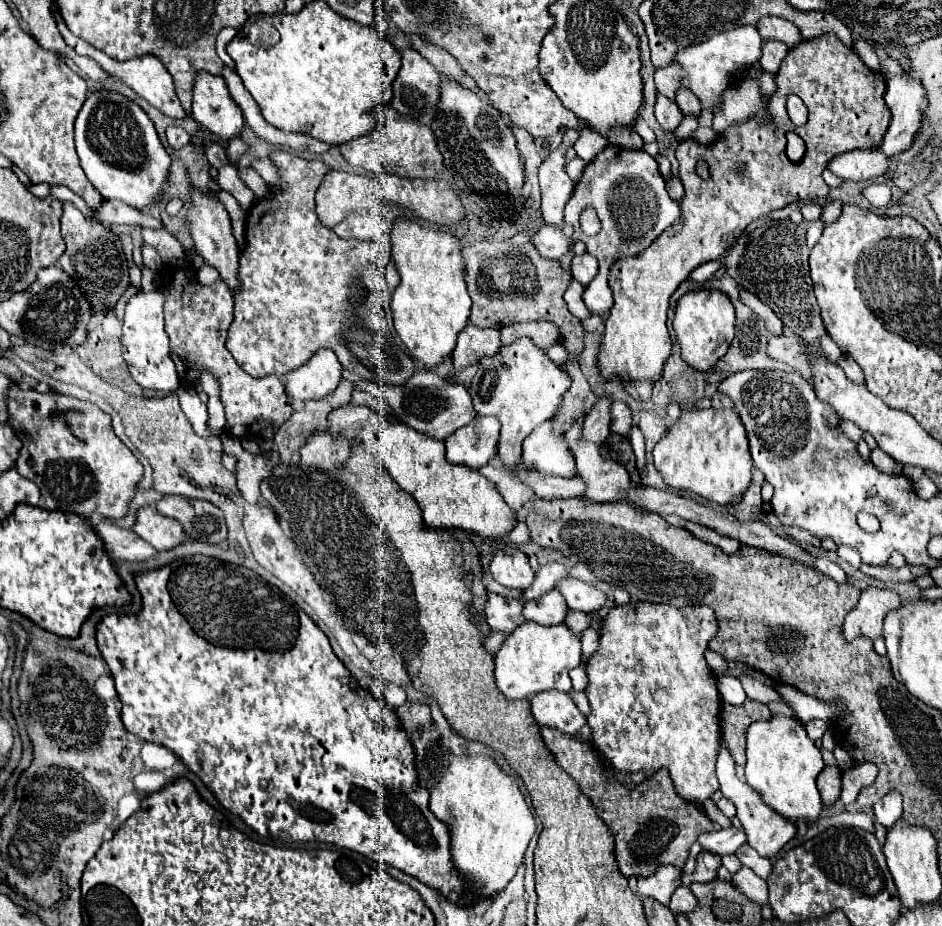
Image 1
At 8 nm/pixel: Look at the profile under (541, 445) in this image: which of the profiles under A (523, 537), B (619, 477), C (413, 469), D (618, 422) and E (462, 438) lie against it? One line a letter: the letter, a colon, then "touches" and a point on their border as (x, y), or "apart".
A: apart
B: touches (572, 453)
C: apart
D: apart
E: apart

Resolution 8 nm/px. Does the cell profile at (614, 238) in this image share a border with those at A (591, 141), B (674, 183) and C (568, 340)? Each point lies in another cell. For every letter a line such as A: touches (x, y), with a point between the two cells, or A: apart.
A: touches (597, 154)
B: touches (669, 193)
C: touches (541, 254)

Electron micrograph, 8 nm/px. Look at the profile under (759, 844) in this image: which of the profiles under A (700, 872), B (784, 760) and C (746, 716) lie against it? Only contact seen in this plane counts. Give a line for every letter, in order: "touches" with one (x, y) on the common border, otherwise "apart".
A: apart
B: touches (769, 805)
C: touches (728, 749)

